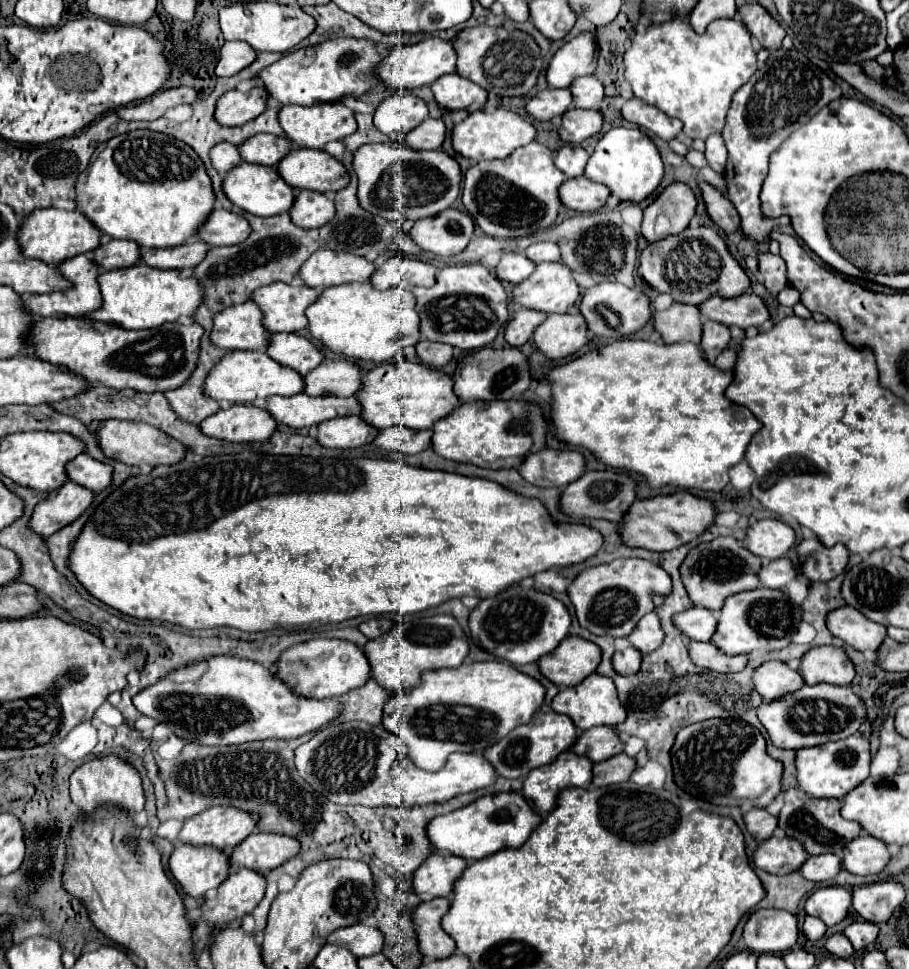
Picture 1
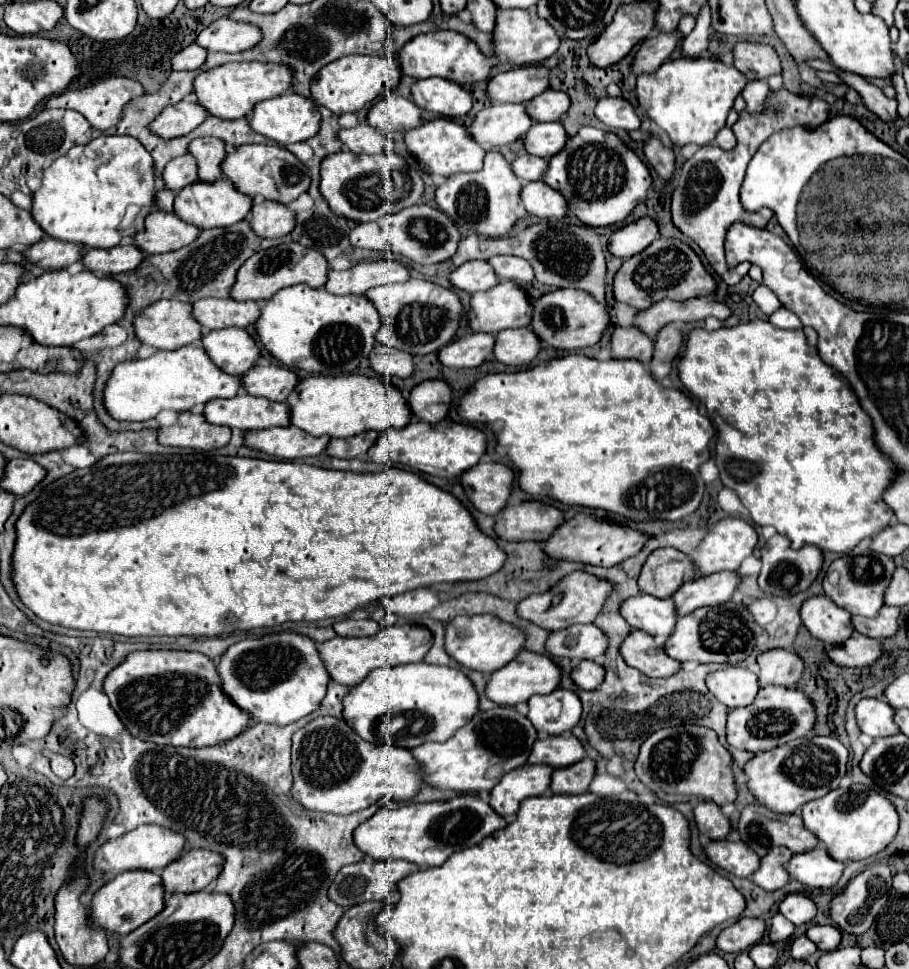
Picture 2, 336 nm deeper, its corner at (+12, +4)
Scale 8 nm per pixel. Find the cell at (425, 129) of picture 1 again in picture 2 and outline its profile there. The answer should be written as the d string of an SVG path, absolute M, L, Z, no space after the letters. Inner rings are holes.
M359 124L349 130L339 130L337 140L355 154L379 154L385 150L385 144L391 144L391 140L383 132L371 128L369 124Z

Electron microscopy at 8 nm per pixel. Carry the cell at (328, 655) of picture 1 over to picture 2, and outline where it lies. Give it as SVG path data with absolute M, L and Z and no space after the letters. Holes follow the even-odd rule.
M279 632L261 638L245 638L229 646L219 664L221 690L257 722L285 726L315 708L325 698L329 674L317 654L315 642L303 634Z

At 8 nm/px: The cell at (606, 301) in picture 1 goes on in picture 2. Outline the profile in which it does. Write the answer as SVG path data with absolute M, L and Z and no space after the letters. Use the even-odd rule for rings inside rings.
M575 288L553 290L533 302L531 330L537 334L543 346L551 346L559 350L577 350L585 346L593 346L599 342L607 324L609 324L607 306L599 304L591 294L583 290L575 290Z

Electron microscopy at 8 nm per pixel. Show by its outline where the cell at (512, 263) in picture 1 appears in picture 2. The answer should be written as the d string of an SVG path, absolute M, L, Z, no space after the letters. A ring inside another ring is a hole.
M471 260L471 262L459 266L457 270L453 270L449 274L449 282L451 282L453 288L465 290L469 294L475 294L479 290L493 288L499 282L499 278L495 276L495 272L489 266L489 262L485 262L485 260Z

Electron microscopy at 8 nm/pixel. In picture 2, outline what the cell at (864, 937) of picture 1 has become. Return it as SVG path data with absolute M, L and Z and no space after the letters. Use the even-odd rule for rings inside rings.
M811 926L807 930L807 938L815 942L815 946L823 952L835 950L841 942L841 932L835 926Z

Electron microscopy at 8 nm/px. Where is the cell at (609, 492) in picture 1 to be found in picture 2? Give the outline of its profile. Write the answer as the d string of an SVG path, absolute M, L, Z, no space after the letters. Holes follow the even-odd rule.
M521 502L503 508L495 522L495 532L499 538L509 542L545 542L561 522L561 510L541 502Z

